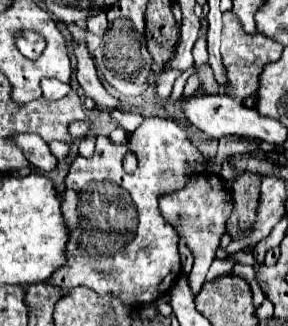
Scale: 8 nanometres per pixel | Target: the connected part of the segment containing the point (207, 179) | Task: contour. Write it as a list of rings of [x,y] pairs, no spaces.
[[[205,171],[205,173],[191,175],[187,185],[181,191],[171,191],[171,193],[165,193],[163,197],[159,197],[159,207],[161,207],[165,221],[177,229],[179,237],[185,239],[189,251],[195,257],[193,269],[187,279],[189,279],[193,293],[197,295],[201,285],[205,283],[205,273],[215,259],[215,251],[219,249],[221,237],[225,235],[227,217],[231,215],[231,209],[235,209],[233,193],[227,189],[225,181],[219,175]]]

